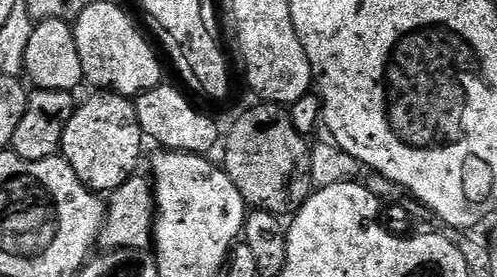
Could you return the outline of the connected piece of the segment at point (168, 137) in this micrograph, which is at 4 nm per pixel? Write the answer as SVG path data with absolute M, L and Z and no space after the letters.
M163 82L157 88L149 88L134 100L136 118L142 127L143 137L147 141L155 140L162 150L171 152L197 152L210 154L214 147L219 147L220 132L210 116L205 116L184 93L173 88L169 82Z

